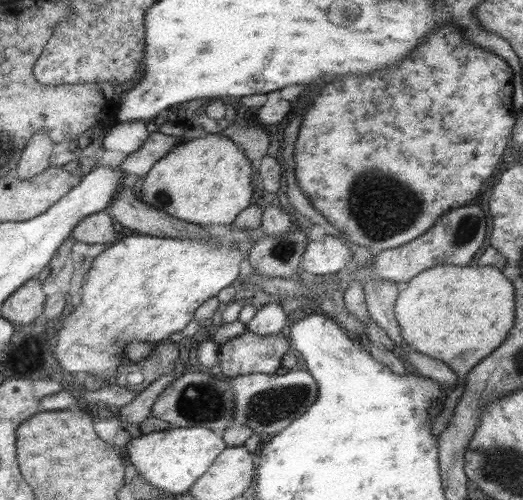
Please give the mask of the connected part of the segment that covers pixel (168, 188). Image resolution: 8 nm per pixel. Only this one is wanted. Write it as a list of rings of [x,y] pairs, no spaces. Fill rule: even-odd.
[[[220,133],[186,140],[158,160],[142,178],[142,201],[180,220],[205,228],[226,227],[252,204],[253,167],[250,158],[235,141]]]

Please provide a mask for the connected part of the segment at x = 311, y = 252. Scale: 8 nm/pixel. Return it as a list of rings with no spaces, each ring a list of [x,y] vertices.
[[[325,235],[320,241],[308,244],[303,255],[302,269],[313,275],[336,275],[352,262],[352,250],[342,238]]]

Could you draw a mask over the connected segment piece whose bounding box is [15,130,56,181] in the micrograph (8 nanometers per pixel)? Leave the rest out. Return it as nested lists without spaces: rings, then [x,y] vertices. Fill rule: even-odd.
[[[46,130],[38,132],[28,144],[28,148],[24,150],[24,158],[15,175],[22,181],[26,181],[47,172],[51,168],[52,155],[56,154],[54,153],[55,144],[56,140],[52,140],[52,136]]]

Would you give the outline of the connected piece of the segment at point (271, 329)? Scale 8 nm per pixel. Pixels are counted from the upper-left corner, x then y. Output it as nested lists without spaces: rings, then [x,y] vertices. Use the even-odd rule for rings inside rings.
[[[259,302],[257,313],[247,322],[248,332],[259,333],[260,336],[279,334],[288,324],[288,315],[278,302]]]

